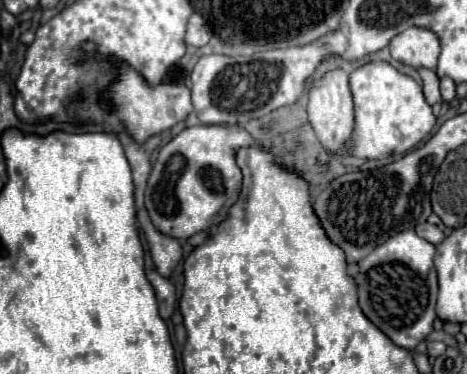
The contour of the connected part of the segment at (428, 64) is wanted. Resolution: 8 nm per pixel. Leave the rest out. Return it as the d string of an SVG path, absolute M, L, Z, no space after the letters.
M410 27L392 39L390 55L414 69L436 69L440 43L432 31Z

